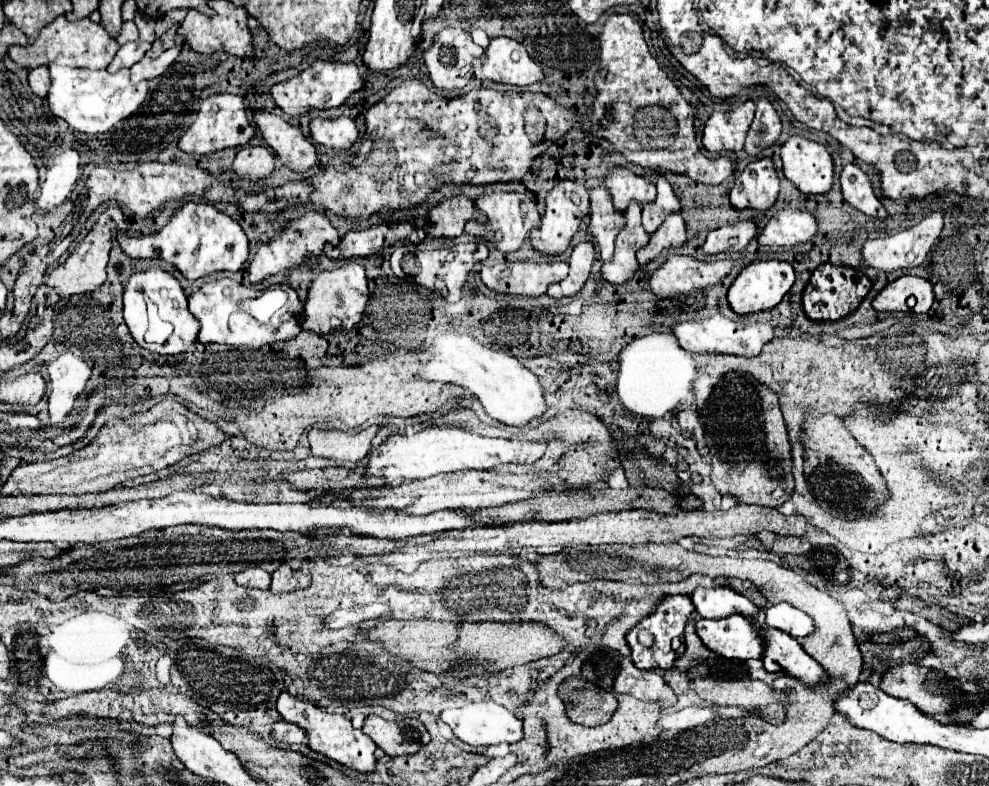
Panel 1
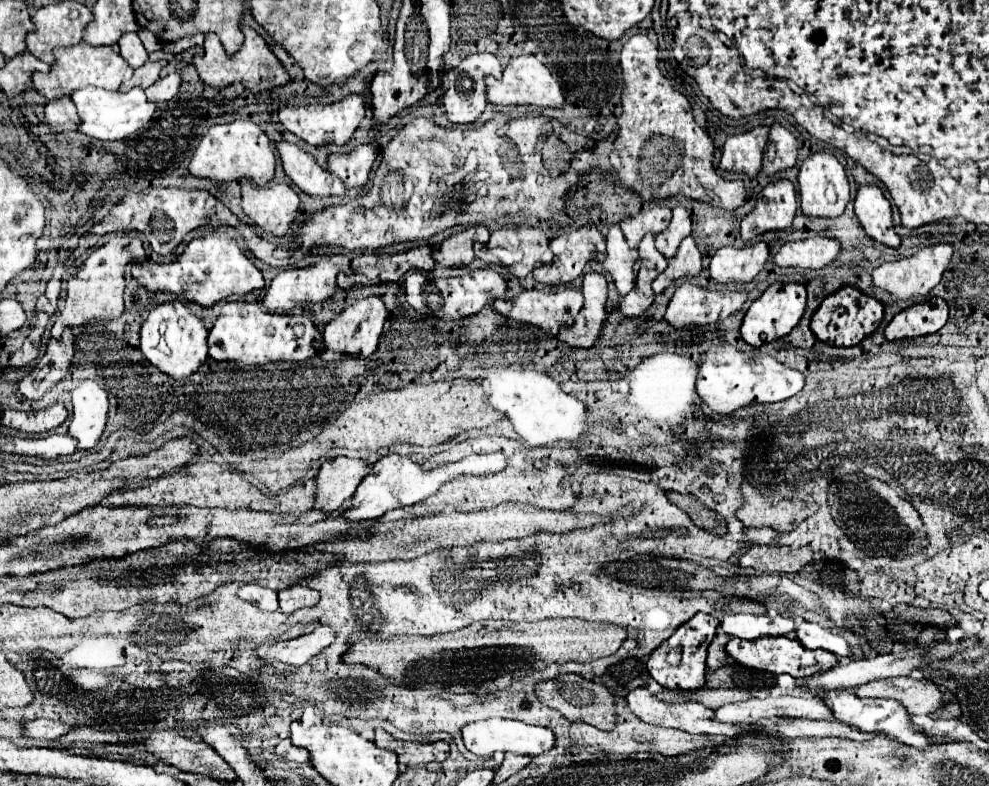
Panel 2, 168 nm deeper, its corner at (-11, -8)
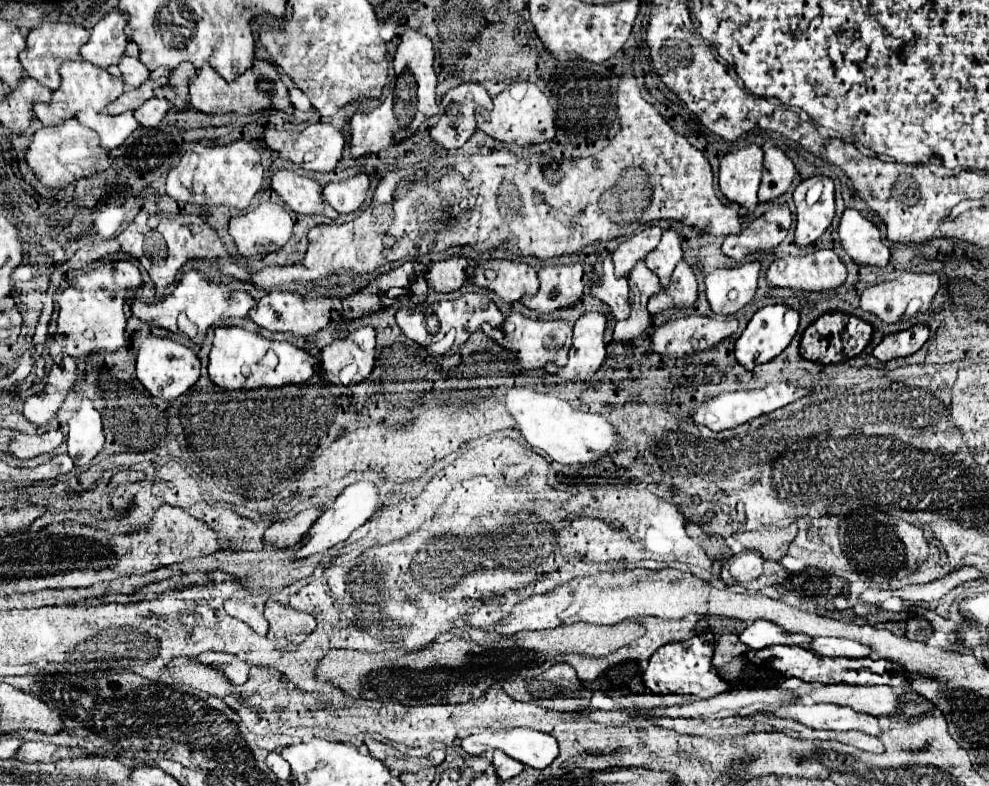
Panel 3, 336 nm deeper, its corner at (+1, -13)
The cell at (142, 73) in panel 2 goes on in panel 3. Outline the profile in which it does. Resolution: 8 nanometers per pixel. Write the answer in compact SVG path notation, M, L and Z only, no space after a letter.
M147 80L145 84L141 84L139 88L131 88L127 90L123 96L119 96L113 104L107 106L109 114L119 114L119 112L125 112L125 110L135 110L139 108L147 98L153 96L153 88L161 84L161 80Z

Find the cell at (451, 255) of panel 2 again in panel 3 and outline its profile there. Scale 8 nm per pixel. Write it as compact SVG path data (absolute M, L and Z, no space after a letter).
M451 256L447 260L433 262L431 268L425 272L425 278L431 288L439 292L451 292L461 288L463 280L469 276L467 268L469 268L469 262L465 258Z

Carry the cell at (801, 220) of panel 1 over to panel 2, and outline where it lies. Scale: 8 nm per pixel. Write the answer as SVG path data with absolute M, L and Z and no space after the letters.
M811 237L805 241L785 243L773 257L779 267L799 267L799 269L823 269L835 261L841 253L841 245L835 239Z

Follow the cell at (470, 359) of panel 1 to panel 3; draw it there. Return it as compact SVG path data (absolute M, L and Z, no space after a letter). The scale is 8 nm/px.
M531 386L505 388L501 402L517 422L517 430L525 438L527 446L545 450L553 460L561 464L587 464L607 452L617 450L613 426L603 416L573 408L569 402L559 400L553 394L537 392Z

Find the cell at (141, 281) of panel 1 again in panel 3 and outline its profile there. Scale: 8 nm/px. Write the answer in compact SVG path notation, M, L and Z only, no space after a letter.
M147 336L141 342L139 354L137 354L137 378L153 396L175 400L177 396L185 394L197 382L199 368L201 364L199 364L197 354L173 338Z

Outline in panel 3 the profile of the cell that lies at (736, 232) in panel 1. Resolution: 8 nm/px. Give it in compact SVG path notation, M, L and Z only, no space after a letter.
M749 262L735 268L717 268L705 276L705 294L715 314L735 314L749 304L757 290L761 264Z

